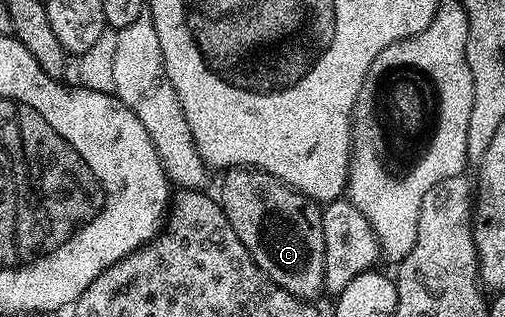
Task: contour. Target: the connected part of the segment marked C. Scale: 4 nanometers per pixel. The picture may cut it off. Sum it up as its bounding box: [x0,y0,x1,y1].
[218,166,326,301]

